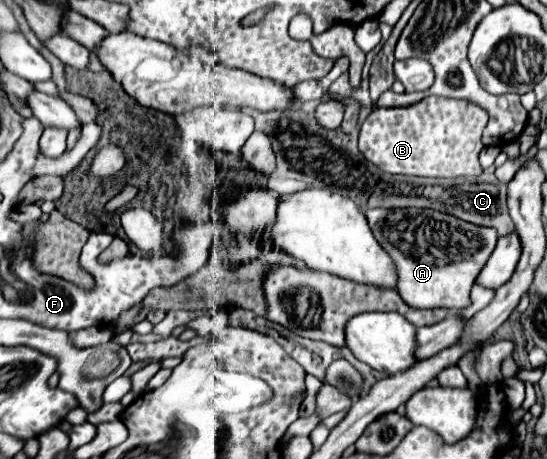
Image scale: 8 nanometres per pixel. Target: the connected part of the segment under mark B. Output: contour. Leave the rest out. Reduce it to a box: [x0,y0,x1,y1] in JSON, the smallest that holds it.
[360,97,488,177]

